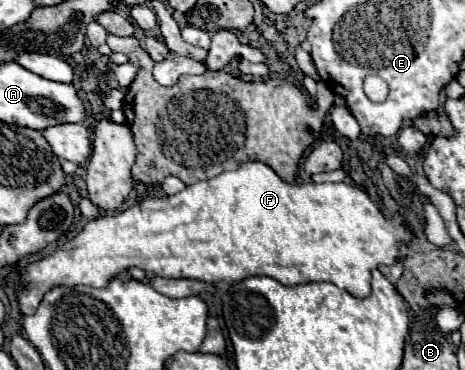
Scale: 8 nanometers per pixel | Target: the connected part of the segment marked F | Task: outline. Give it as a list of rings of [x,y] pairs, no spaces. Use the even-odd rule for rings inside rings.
[[[246,162],[242,164],[238,170],[234,172],[222,172],[220,176],[214,176],[210,180],[202,180],[196,182],[192,186],[186,186],[182,192],[174,194],[174,196],[162,196],[162,198],[146,198],[144,202],[140,202],[140,206],[132,206],[120,214],[112,214],[112,216],[98,216],[96,220],[90,220],[82,232],[78,236],[74,236],[72,240],[68,240],[64,246],[60,246],[58,250],[54,250],[50,256],[30,264],[24,272],[22,272],[22,282],[28,282],[30,286],[18,292],[18,304],[20,310],[24,314],[34,314],[42,296],[46,294],[46,290],[50,290],[56,284],[66,284],[66,286],[76,286],[76,284],[88,284],[94,288],[104,288],[108,284],[108,280],[116,274],[120,274],[122,270],[130,268],[130,266],[140,266],[142,270],[146,270],[146,274],[158,274],[158,276],[168,276],[168,278],[196,278],[208,284],[216,284],[216,282],[240,282],[248,276],[270,276],[274,280],[278,280],[284,286],[296,286],[296,284],[306,284],[306,282],[332,282],[338,288],[344,288],[346,292],[350,292],[352,296],[364,298],[368,296],[368,282],[370,282],[370,272],[374,268],[378,268],[380,264],[392,264],[396,258],[400,258],[400,246],[406,244],[412,238],[412,234],[404,228],[402,218],[394,216],[392,220],[388,220],[378,208],[376,204],[368,198],[368,194],[362,188],[356,188],[355,185],[345,184],[344,182],[324,182],[324,184],[310,184],[310,186],[290,186],[286,184],[268,164],[264,162]]]

